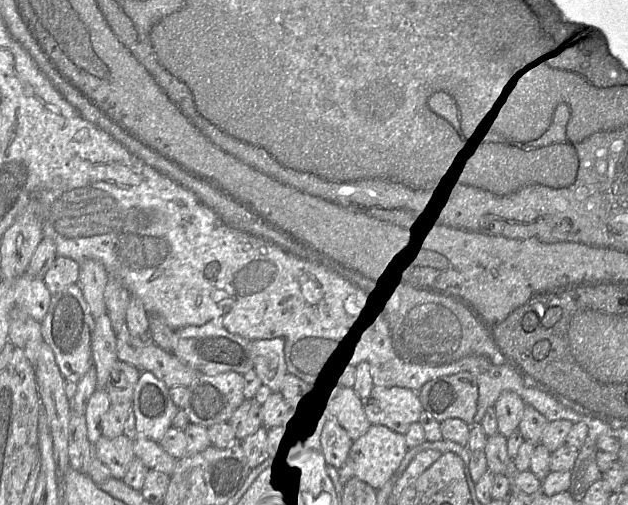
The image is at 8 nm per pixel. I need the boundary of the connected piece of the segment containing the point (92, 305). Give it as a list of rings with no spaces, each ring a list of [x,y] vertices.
[[[88,259],[79,264],[78,285],[95,319],[107,313],[104,300],[107,282],[108,272],[99,261]]]

